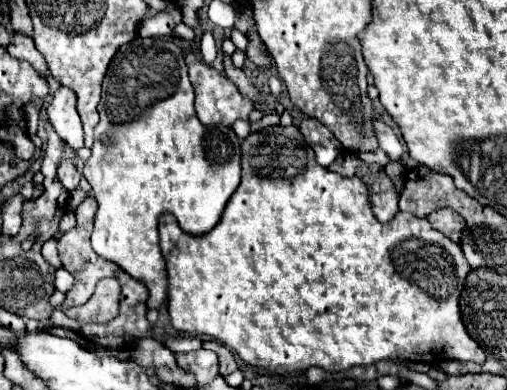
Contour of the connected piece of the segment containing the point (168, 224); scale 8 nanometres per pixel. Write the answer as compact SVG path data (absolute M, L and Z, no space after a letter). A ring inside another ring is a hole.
M269 126L257 132L251 132L247 138L241 140L241 184L237 192L227 202L227 208L219 220L219 224L201 236L191 236L179 228L179 222L175 222L175 216L169 212L161 216L159 222L159 244L161 254L165 258L167 266L167 278L169 278L169 294L167 294L167 310L171 316L171 324L175 330L189 332L197 338L213 338L219 340L223 346L237 352L237 356L247 362L249 366L263 368L267 372L275 374L291 374L291 372L303 372L311 366L319 366L329 372L347 370L357 364L375 364L379 360L391 358L391 360L415 360L415 362L441 362L441 360L463 360L463 362L485 362L483 348L467 334L461 314L459 314L459 296L465 288L465 278L471 270L467 264L461 248L449 240L445 234L431 228L427 218L417 218L409 212L397 212L397 216L381 224L369 204L369 192L367 186L359 178L345 178L339 176L323 166L317 164L313 148L305 142L303 134L297 126Z

